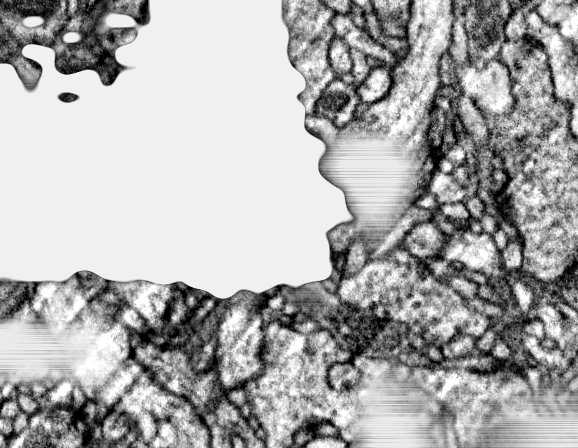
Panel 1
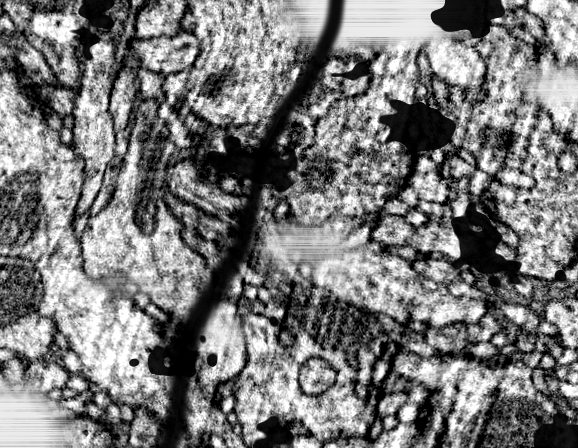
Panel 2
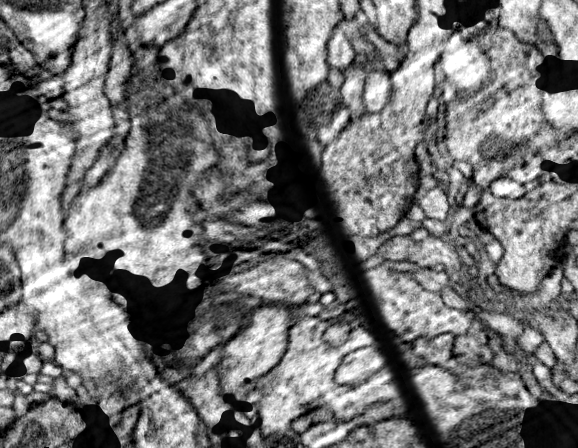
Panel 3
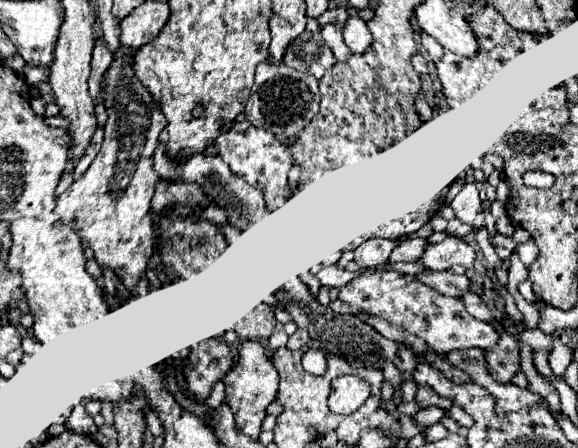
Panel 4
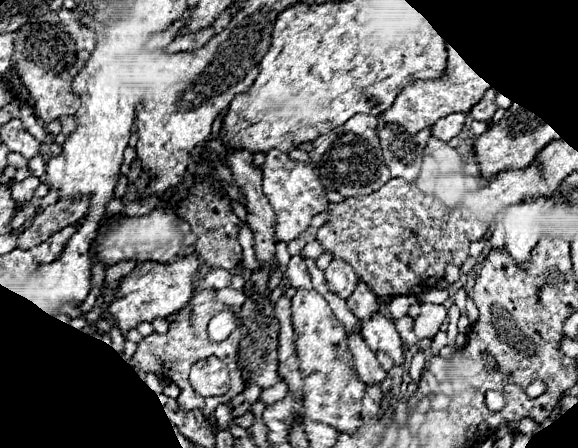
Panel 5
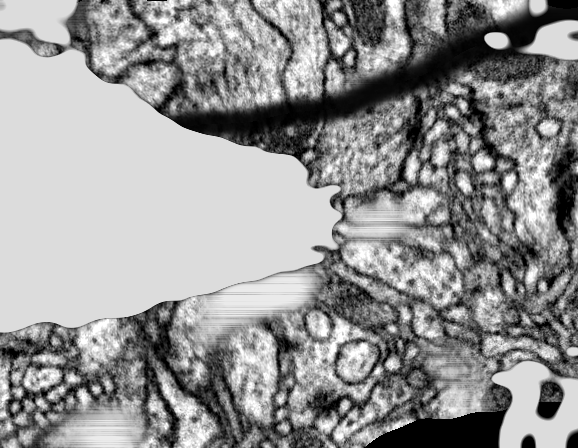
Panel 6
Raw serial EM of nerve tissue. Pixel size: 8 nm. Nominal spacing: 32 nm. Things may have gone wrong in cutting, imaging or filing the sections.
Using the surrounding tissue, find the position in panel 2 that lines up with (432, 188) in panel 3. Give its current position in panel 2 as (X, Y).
(430, 171)

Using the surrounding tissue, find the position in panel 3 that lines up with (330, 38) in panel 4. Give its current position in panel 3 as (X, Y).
(349, 96)

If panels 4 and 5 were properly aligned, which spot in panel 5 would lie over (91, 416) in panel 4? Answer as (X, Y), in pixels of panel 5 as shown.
(32, 196)

